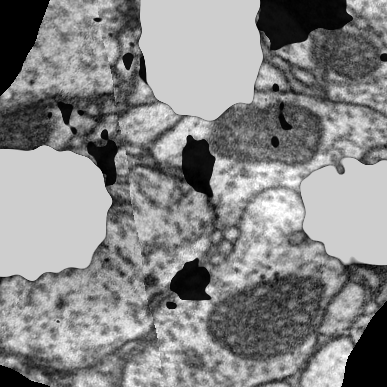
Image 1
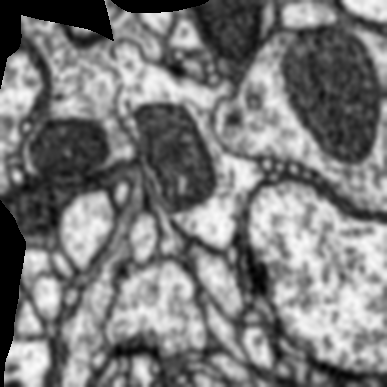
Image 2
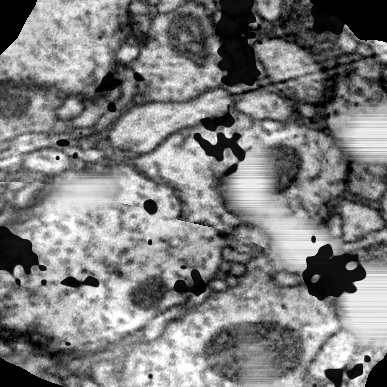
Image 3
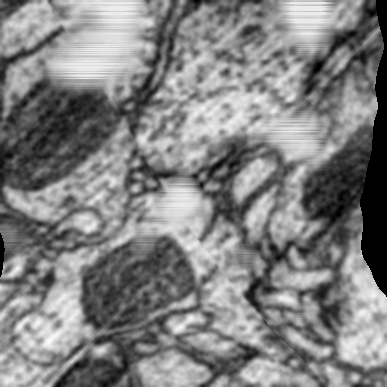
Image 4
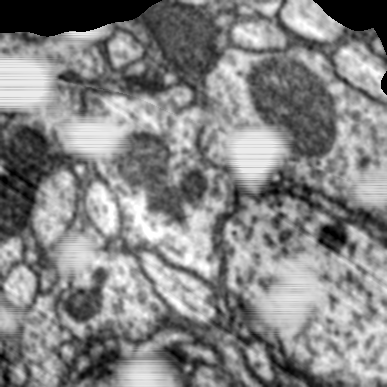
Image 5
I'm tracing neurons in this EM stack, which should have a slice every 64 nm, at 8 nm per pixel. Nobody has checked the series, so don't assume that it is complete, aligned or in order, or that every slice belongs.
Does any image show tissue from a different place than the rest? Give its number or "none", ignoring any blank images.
none

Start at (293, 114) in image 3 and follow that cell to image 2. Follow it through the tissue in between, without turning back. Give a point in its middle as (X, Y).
(145, 236)

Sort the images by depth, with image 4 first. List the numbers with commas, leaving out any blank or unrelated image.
4, 2, 1, 5, 3

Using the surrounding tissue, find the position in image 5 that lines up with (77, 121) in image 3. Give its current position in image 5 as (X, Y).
(209, 352)

